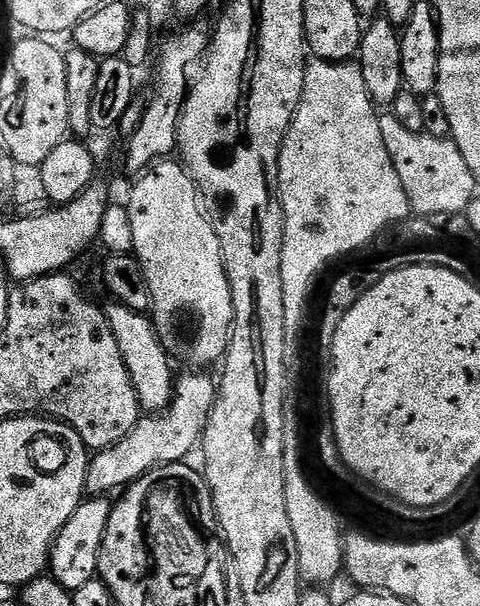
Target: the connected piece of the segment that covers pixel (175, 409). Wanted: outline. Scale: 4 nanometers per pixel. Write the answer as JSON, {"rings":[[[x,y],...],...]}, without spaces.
{"rings":[[[207,373],[180,374],[175,381],[175,392],[171,394],[171,404],[158,413],[140,418],[133,429],[117,445],[109,445],[104,451],[96,451],[87,465],[87,490],[91,497],[107,497],[136,483],[145,473],[161,465],[181,463],[188,458],[191,450],[200,446],[203,430],[207,427],[209,413],[217,398],[217,383]]]}

